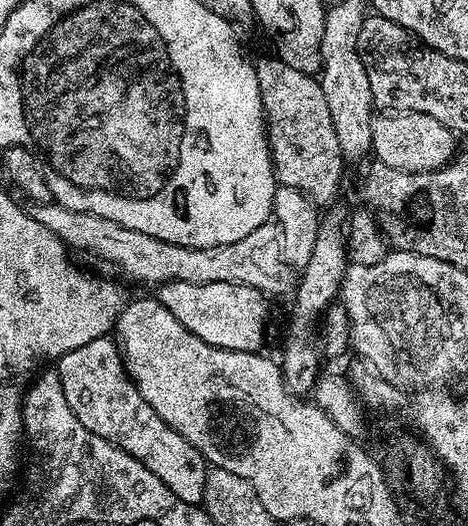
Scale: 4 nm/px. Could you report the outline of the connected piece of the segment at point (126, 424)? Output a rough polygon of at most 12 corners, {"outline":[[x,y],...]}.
{"outline":[[113,336],[56,362],[72,415],[176,499],[206,458],[140,395]]}

